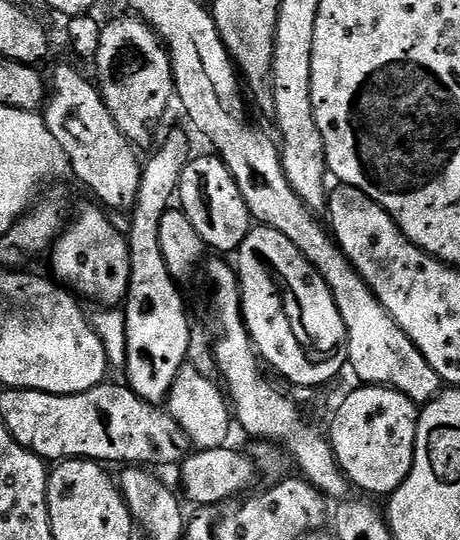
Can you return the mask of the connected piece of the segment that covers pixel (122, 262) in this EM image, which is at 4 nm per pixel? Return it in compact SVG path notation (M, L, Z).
M101 208L98 209L86 209L75 221L73 218L51 244L48 258L54 268L53 276L79 298L87 297L95 301L98 307L118 307L125 302L134 275L130 242L127 234L123 230L121 233L105 217L107 214Z

